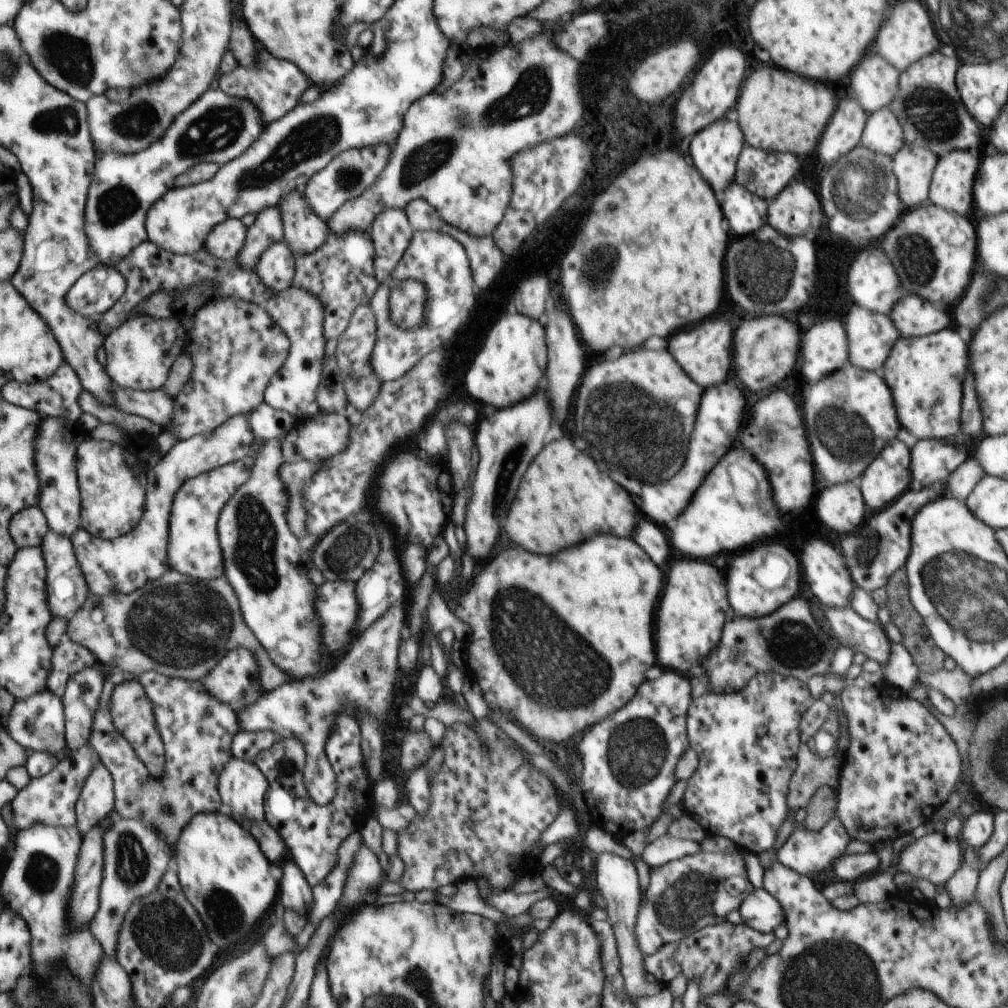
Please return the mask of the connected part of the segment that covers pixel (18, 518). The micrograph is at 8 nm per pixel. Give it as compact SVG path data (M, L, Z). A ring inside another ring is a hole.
M39 505L17 512L9 524L10 536L19 549L41 546L48 531L48 522Z

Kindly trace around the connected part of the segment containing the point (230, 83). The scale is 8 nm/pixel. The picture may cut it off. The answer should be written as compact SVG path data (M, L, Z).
M258 46L256 52L258 52L256 66L250 66L250 68L236 66L232 72L220 76L220 88L228 90L228 94L232 96L240 96L240 98L248 98L256 102L258 110L262 112L262 118L266 122L274 122L300 104L302 94L306 92L310 82L308 78L304 78L304 72L300 72L292 62L272 58L268 50L262 46Z

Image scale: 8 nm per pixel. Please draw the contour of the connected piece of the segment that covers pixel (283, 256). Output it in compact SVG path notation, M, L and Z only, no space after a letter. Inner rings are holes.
M285 241L270 244L262 252L255 273L260 277L260 282L272 290L272 294L280 294L293 286L295 259Z

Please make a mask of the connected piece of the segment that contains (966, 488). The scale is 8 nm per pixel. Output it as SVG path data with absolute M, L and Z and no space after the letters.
M969 456L968 460L962 466L958 466L947 479L944 495L965 501L984 476L986 472L982 470L980 462L976 462L976 458Z

